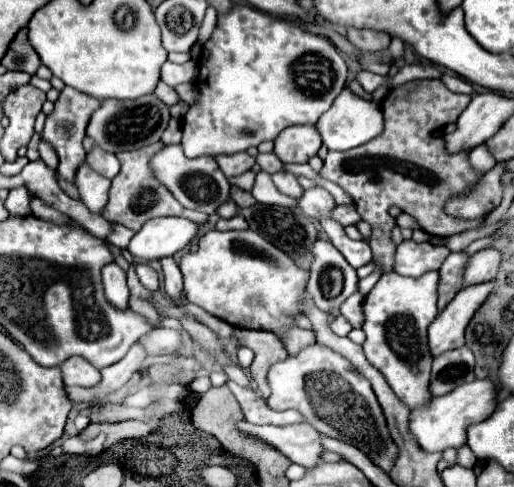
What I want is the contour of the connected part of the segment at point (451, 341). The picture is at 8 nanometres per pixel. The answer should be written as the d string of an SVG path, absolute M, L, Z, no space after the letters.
M491 282L477 284L475 288L463 288L445 306L445 310L437 314L427 328L427 344L433 358L463 346L463 328L467 326L467 320L471 320L471 312L475 312L475 308L479 308L487 298L487 292L491 292Z

